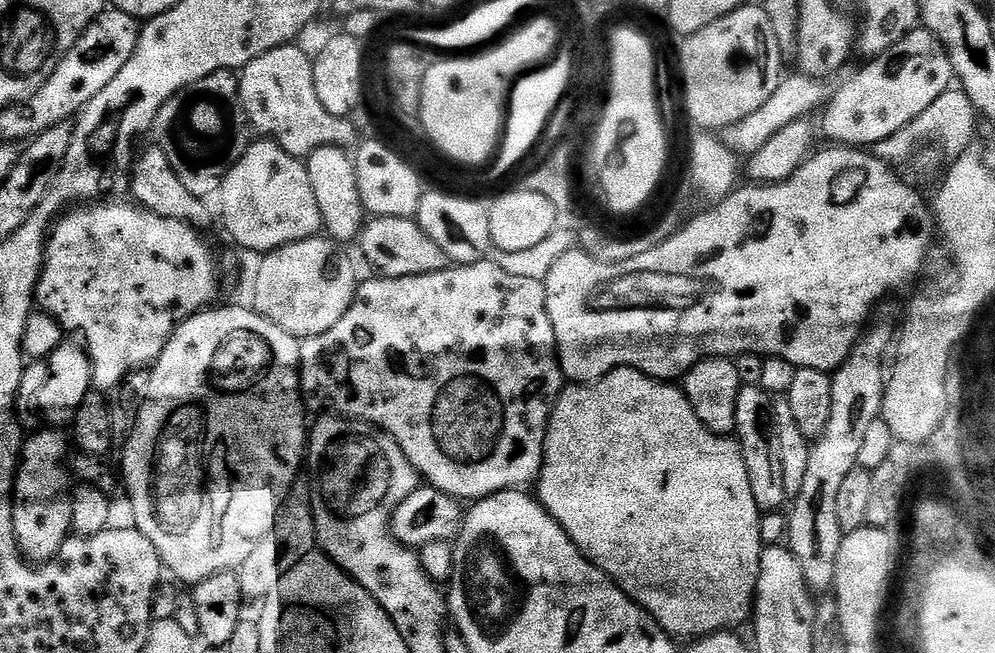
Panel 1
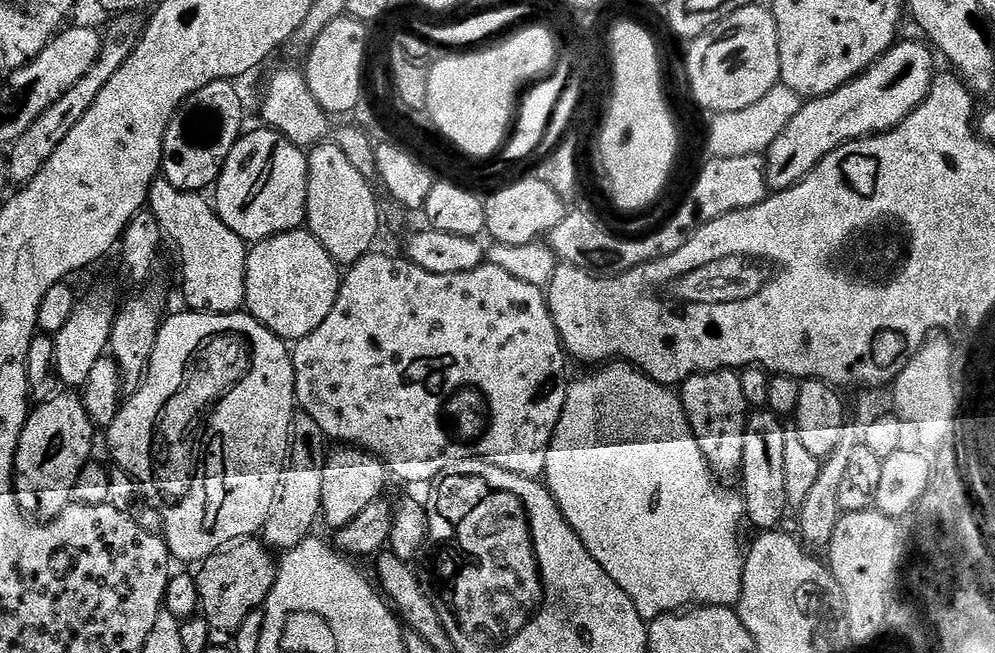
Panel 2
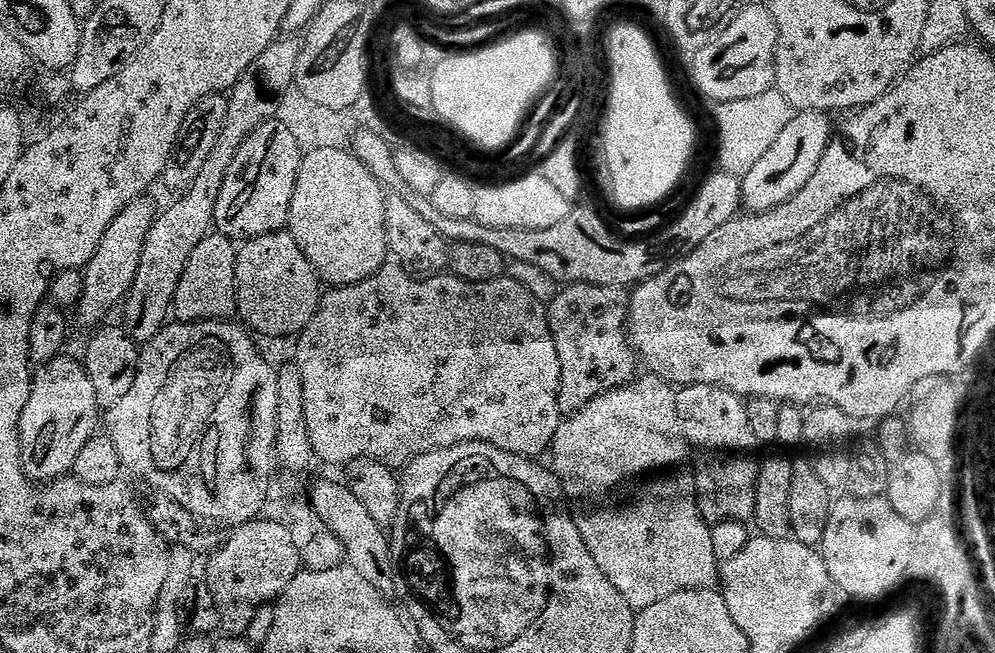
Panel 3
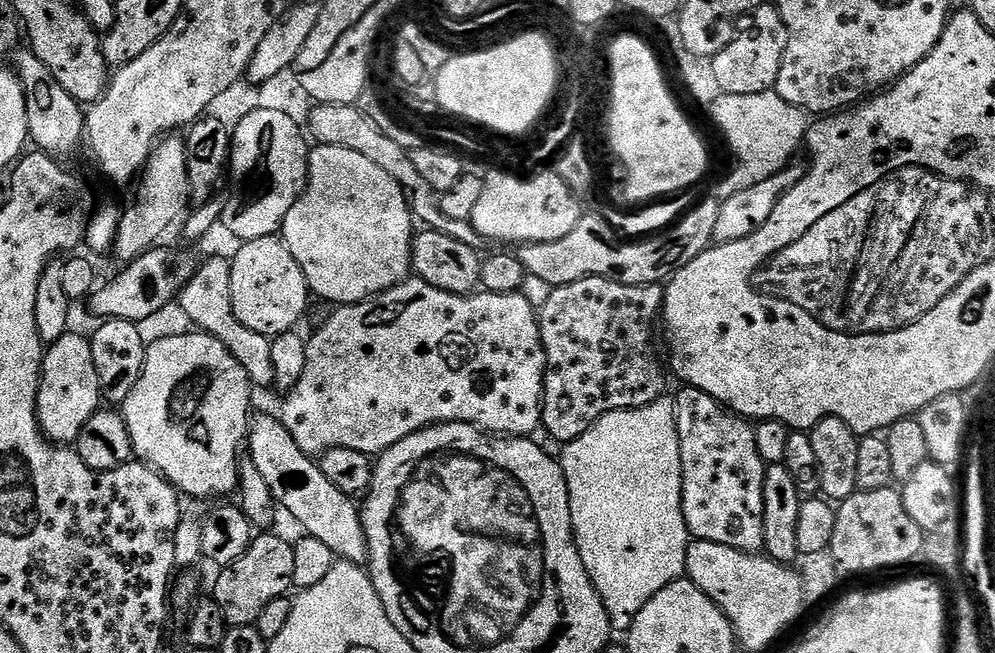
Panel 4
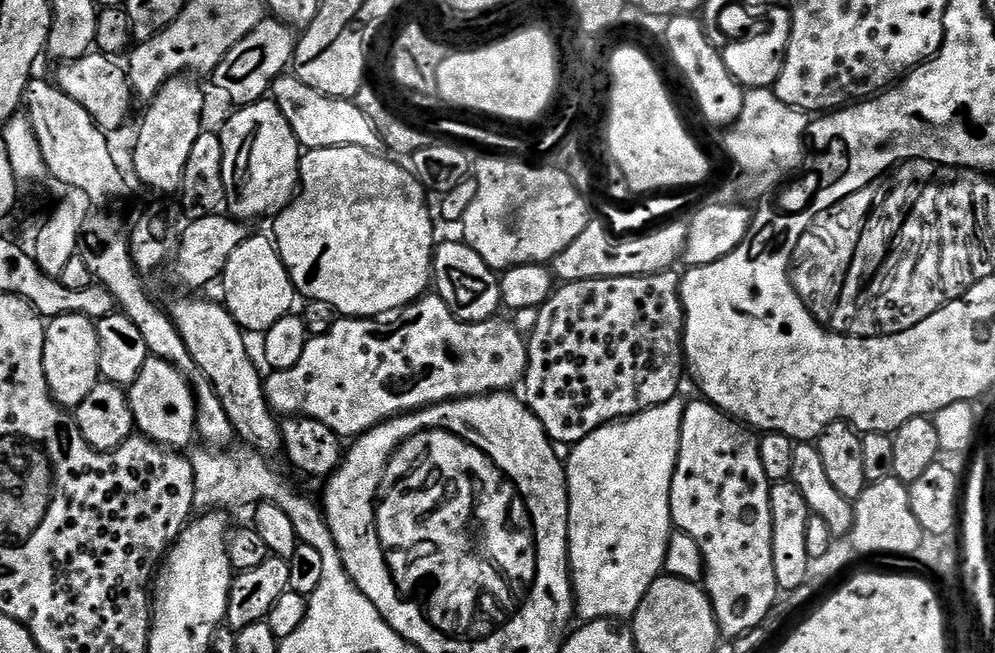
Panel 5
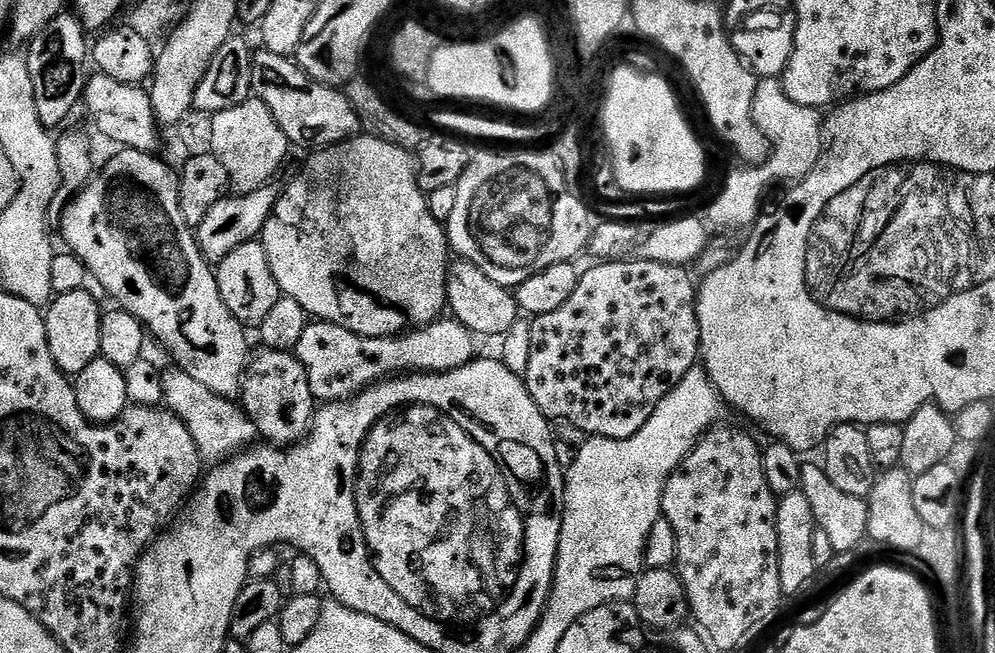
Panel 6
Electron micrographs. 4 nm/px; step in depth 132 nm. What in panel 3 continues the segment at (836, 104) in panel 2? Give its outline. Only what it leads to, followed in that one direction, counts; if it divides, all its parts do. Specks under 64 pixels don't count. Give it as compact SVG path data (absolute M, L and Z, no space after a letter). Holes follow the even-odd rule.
M796 112L791 122L782 130L778 142L770 146L770 151L750 170L740 182L743 207L749 213L769 212L786 202L790 202L814 178L818 166L823 162L829 144L834 139L833 117L827 112Z

